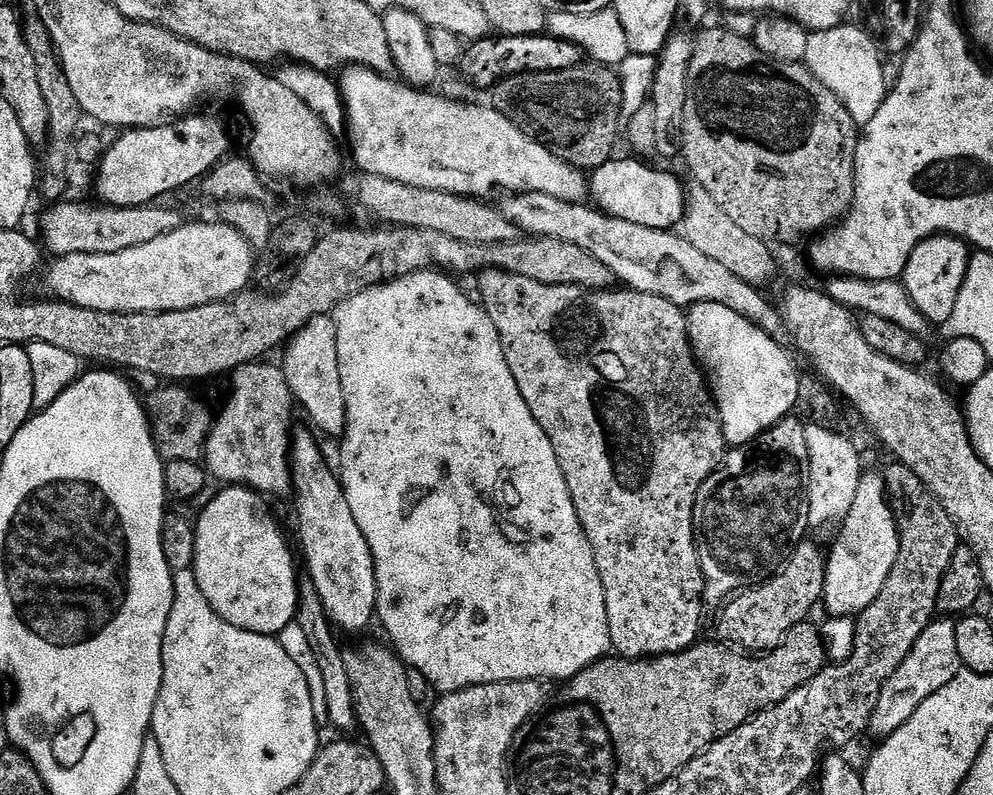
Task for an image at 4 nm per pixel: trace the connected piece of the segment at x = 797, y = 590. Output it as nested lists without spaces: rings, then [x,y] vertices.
[[[808,538],[801,539],[795,550],[796,553],[792,557],[789,555],[783,567],[770,579],[729,599],[732,601],[725,606],[716,624],[716,638],[721,643],[748,654],[763,654],[777,648],[797,624],[809,619],[808,610],[824,589],[826,556]]]

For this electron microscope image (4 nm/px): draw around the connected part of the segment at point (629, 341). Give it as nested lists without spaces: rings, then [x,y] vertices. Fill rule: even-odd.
[[[483,269],[478,275],[478,292],[480,294],[480,306],[490,318],[499,334],[500,345],[503,346],[503,354],[518,382],[519,392],[533,414],[535,421],[542,426],[543,432],[551,440],[555,457],[558,460],[559,469],[568,483],[567,495],[572,498],[572,504],[576,507],[578,524],[584,529],[584,539],[592,553],[594,572],[600,581],[602,589],[602,609],[608,615],[608,629],[606,635],[613,652],[617,657],[625,660],[643,660],[654,656],[670,656],[683,652],[685,648],[691,648],[697,643],[700,632],[700,616],[696,611],[700,604],[696,599],[704,592],[706,577],[700,568],[700,556],[696,553],[694,543],[694,529],[692,527],[692,509],[694,497],[705,487],[706,481],[717,471],[718,457],[725,451],[725,444],[717,428],[715,404],[708,384],[696,361],[691,344],[689,342],[689,328],[687,319],[679,307],[663,307],[662,318],[654,316],[648,310],[649,297],[632,289],[610,288],[599,291],[590,306],[583,310],[583,322],[578,324],[565,324],[570,314],[561,295],[561,289],[552,285],[534,283],[532,279],[524,276],[516,276],[500,269]],[[664,344],[672,348],[672,372],[664,372]],[[676,368],[684,372],[680,380],[676,380]],[[684,384],[692,384],[692,396],[684,392]]]

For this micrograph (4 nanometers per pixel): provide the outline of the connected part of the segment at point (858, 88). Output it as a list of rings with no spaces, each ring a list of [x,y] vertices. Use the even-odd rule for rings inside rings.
[[[849,22],[841,23],[839,28],[832,28],[828,32],[813,32],[806,42],[803,63],[808,63],[808,68],[844,103],[844,108],[848,111],[848,116],[857,126],[863,126],[878,114],[885,96],[888,94],[890,87],[889,81],[884,81],[884,64],[880,61],[880,54],[872,42],[871,36],[863,32],[860,28],[855,28]]]

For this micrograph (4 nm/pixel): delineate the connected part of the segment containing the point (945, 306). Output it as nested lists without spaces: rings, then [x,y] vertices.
[[[931,236],[910,254],[904,267],[902,283],[906,294],[912,299],[912,305],[933,325],[944,325],[954,312],[968,273],[969,259],[969,245],[954,236]]]

